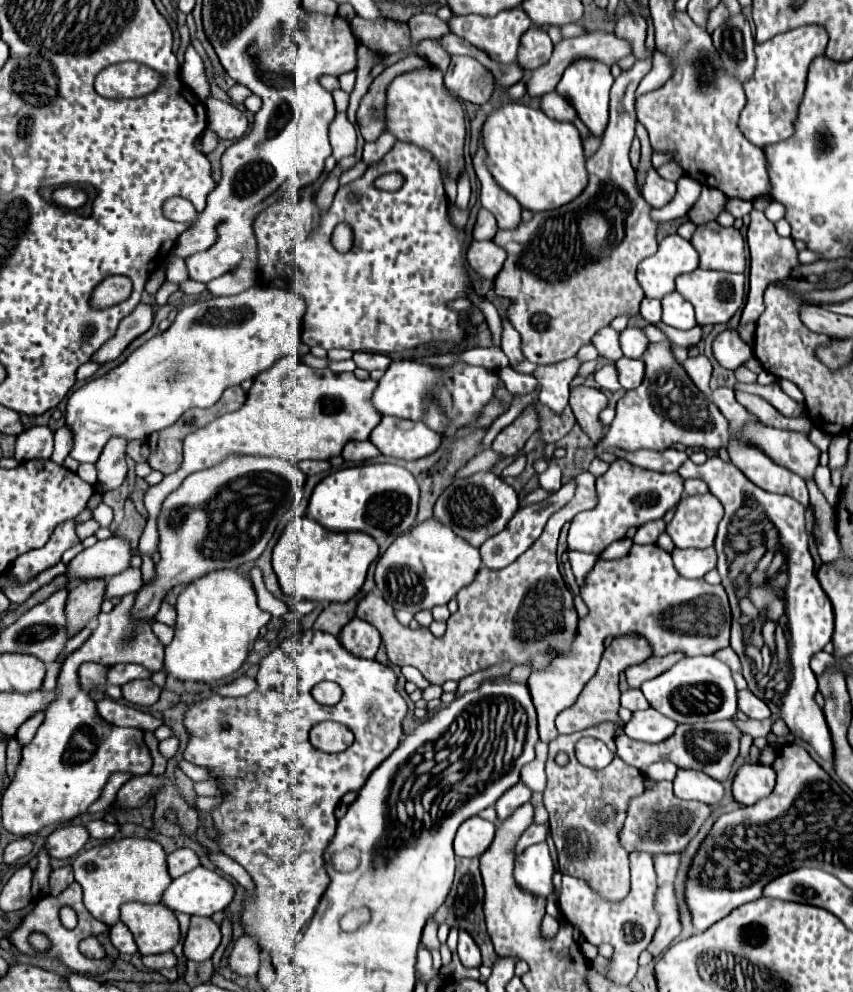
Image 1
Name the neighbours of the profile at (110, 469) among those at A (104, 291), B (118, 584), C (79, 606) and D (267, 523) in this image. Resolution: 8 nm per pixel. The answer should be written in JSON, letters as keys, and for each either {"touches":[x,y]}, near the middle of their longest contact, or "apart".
{"A":"apart","B":"apart","C":"apart","D":"apart"}

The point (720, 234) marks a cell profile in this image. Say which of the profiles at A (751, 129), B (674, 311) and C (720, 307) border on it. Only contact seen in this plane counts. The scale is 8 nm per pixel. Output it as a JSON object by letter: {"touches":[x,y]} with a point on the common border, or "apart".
{"A":"apart","B":"apart","C":{"touches":[720,270]}}

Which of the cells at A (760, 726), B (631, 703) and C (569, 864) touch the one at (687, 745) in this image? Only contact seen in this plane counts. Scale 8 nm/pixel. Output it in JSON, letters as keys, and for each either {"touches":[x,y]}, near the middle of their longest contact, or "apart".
{"A":{"touches":[736,726]},"B":"apart","C":{"touches":[623,759]}}

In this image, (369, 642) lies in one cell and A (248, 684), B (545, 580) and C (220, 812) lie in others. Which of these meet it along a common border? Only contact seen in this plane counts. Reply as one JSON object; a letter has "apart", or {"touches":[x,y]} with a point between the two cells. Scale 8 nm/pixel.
{"A":"apart","B":{"touches":[371,625]},"C":{"touches":[351,652]}}

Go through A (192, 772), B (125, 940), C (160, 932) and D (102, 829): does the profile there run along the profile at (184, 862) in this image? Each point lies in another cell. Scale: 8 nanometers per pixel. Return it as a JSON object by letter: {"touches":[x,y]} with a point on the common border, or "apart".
{"A":"apart","B":"apart","C":"apart","D":"apart"}

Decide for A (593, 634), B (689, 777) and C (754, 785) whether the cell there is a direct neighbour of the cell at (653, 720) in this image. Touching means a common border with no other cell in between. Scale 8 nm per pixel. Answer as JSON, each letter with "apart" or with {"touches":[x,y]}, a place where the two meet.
{"A":"apart","B":"apart","C":"apart"}

